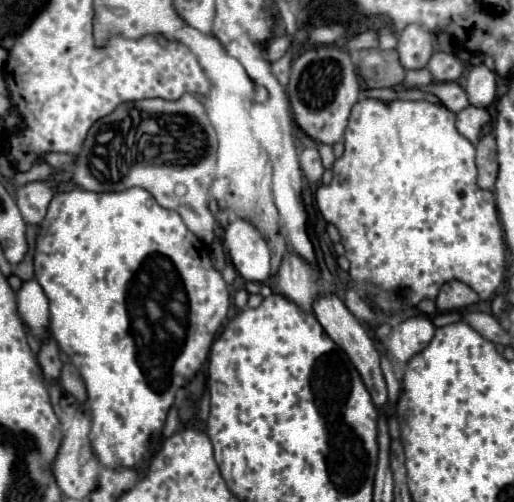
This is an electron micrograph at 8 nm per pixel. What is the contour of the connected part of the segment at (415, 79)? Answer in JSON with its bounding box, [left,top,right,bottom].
[405,70,431,88]

